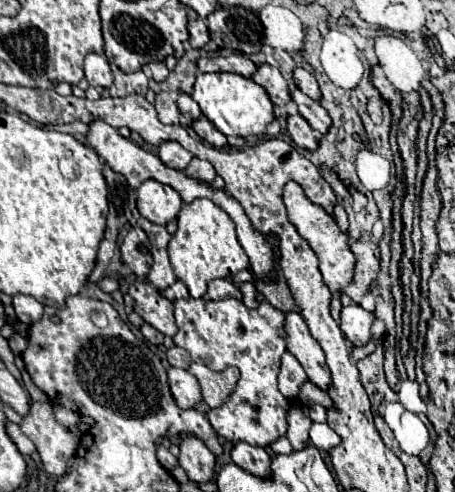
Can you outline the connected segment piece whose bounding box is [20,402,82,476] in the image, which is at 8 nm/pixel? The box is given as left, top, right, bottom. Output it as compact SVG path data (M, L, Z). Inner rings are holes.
M32 402L30 412L22 418L20 430L36 444L42 466L52 476L62 476L66 472L68 458L76 452L80 442L78 428L66 432L56 420L50 404Z

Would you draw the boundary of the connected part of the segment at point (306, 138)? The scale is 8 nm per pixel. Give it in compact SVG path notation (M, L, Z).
M292 114L286 118L286 128L288 128L288 134L292 136L294 144L298 148L306 148L306 150L316 150L318 146L318 140L316 140L316 134L312 130L312 126L300 116L300 114Z

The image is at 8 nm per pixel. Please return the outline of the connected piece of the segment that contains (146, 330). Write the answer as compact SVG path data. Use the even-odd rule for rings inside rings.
M142 324L140 328L140 332L142 332L142 336L150 342L150 344L162 344L162 340L164 340L164 334L162 332L158 332L156 328L152 328L150 324Z

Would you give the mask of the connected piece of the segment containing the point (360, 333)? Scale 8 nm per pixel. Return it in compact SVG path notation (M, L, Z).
M358 304L344 306L340 312L340 330L342 334L354 344L354 346L364 346L370 340L370 328L374 324L374 316L360 308Z

